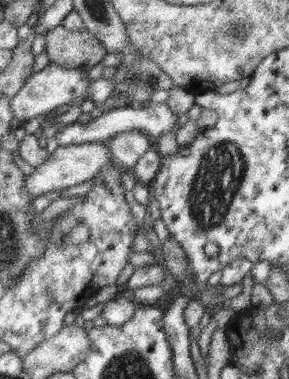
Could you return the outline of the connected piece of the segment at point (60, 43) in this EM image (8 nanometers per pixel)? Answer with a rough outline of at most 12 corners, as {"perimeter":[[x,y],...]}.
{"perimeter":[[86,28],[46,33],[50,62],[90,70],[107,54]]}

